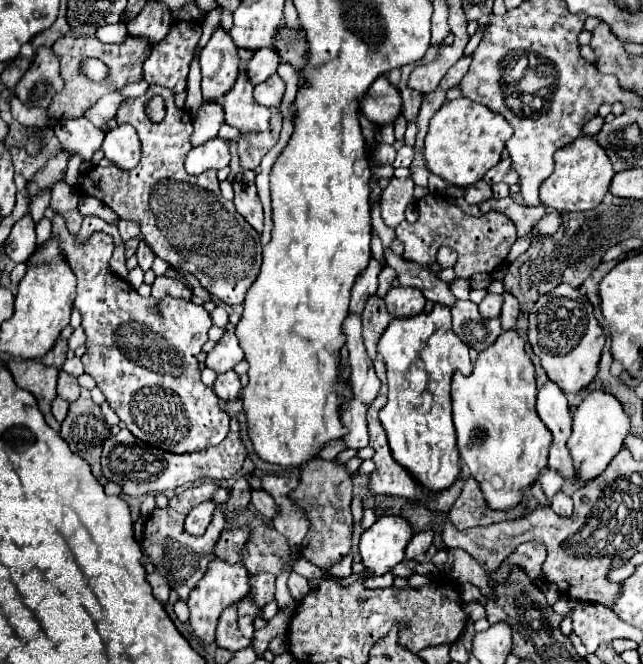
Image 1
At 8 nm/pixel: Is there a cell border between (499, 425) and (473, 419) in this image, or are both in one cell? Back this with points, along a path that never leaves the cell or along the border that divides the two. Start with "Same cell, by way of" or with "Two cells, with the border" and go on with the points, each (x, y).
Same cell, by way of (486, 413)

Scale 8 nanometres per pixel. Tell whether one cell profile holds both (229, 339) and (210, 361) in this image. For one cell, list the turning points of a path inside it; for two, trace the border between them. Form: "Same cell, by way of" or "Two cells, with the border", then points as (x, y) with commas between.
Same cell, by way of (225, 352)

